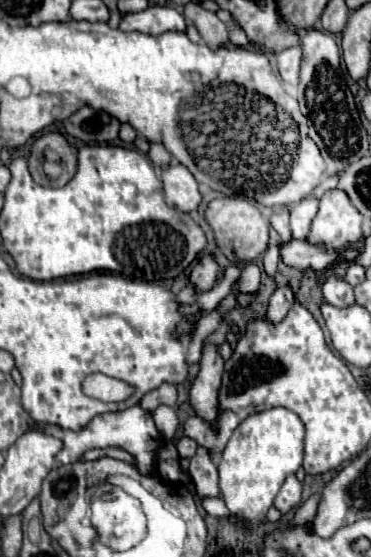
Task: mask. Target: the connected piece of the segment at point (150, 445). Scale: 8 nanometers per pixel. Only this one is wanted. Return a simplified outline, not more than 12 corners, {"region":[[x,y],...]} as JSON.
{"region":[[139,404],[95,416],[79,432],[41,424],[63,442],[59,464],[93,448],[135,456],[141,476],[161,450],[151,412]]}

